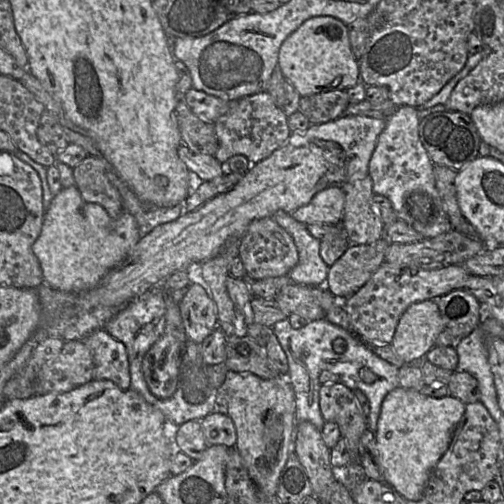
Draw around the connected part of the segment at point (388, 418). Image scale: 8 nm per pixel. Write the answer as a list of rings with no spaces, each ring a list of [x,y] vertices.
[[[400,386],[384,398],[375,432],[378,462],[385,482],[406,500],[423,498],[431,472],[447,451],[465,406],[451,395],[434,398]]]

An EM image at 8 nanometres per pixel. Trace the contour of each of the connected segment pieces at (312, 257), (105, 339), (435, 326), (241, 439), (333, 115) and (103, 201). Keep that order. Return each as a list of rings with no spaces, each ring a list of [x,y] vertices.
[[[277,212],[273,220],[290,234],[298,253],[298,262],[288,273],[291,283],[323,287],[329,267],[320,256],[320,240],[313,237],[307,225],[295,220],[291,213]]]
[[[104,328],[95,330],[82,341],[93,357],[94,380],[110,380],[122,390],[131,388],[128,354],[121,341]]]
[[[436,300],[416,302],[401,315],[391,345],[406,364],[417,363],[444,329]]]
[[[228,371],[224,383],[217,390],[216,403],[227,407],[227,414],[232,419],[236,429],[235,447],[242,457],[250,478],[265,495],[275,496],[279,475],[290,453],[294,453],[295,393],[290,381],[283,376],[262,379],[248,371]]]
[[[334,90],[309,96],[302,96],[300,98],[298,110],[307,117],[310,124],[322,124],[343,116],[348,104],[349,100],[347,91]]]
[[[87,155],[73,168],[73,177],[82,198],[86,202],[101,205],[112,219],[123,211],[118,189],[107,178],[99,158]]]

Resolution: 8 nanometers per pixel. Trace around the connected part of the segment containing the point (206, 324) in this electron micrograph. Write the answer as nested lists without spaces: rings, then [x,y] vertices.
[[[190,283],[178,303],[187,339],[201,344],[217,327],[217,309],[202,283]]]

